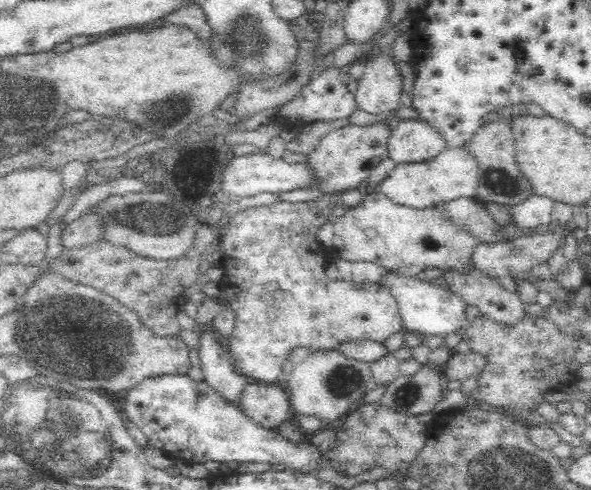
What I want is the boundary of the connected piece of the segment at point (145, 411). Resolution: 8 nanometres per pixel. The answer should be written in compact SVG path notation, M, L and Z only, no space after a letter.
M188 373L185 375L156 375L140 381L135 387L125 391L123 409L125 420L137 426L148 441L148 452L162 450L174 459L187 458L197 465L207 460L220 461L224 467L240 462L286 464L299 473L311 474L320 465L323 453L312 443L293 443L274 431L259 425L247 417L239 408L229 404L204 379L195 380Z

